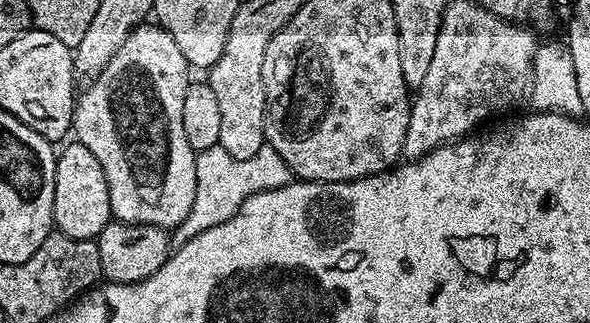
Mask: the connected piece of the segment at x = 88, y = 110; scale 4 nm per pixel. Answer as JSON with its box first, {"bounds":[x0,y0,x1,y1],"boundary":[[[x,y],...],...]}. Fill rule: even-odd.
{"bounds":[73,23,197,231],"boundary":[[[144,23],[138,25],[127,36],[125,43],[121,43],[121,47],[117,47],[113,59],[109,59],[109,63],[105,63],[103,70],[96,77],[90,78],[88,85],[91,86],[84,93],[82,90],[78,94],[75,102],[73,137],[74,140],[79,141],[85,147],[89,147],[89,151],[93,151],[97,163],[101,163],[101,171],[105,171],[105,183],[109,183],[111,216],[114,220],[124,221],[130,225],[156,225],[171,231],[181,223],[181,219],[185,219],[185,215],[189,215],[189,207],[193,207],[193,195],[197,195],[196,151],[193,147],[189,147],[189,139],[185,139],[185,123],[181,120],[181,115],[185,108],[185,91],[189,84],[187,72],[189,72],[187,60],[185,55],[181,55],[181,47],[177,47],[177,42],[173,40],[173,35],[169,35],[169,31],[165,31],[162,25],[158,23]]]}

